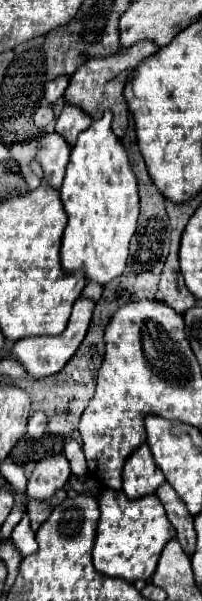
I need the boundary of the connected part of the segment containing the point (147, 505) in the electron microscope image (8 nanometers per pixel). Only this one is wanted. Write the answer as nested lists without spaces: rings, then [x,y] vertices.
[[[103,489],[99,495],[99,521],[93,545],[93,565],[99,573],[119,577],[129,583],[137,579],[149,579],[157,567],[161,549],[175,537],[175,529],[169,523],[161,501],[155,495],[139,499],[125,497],[123,491]]]

